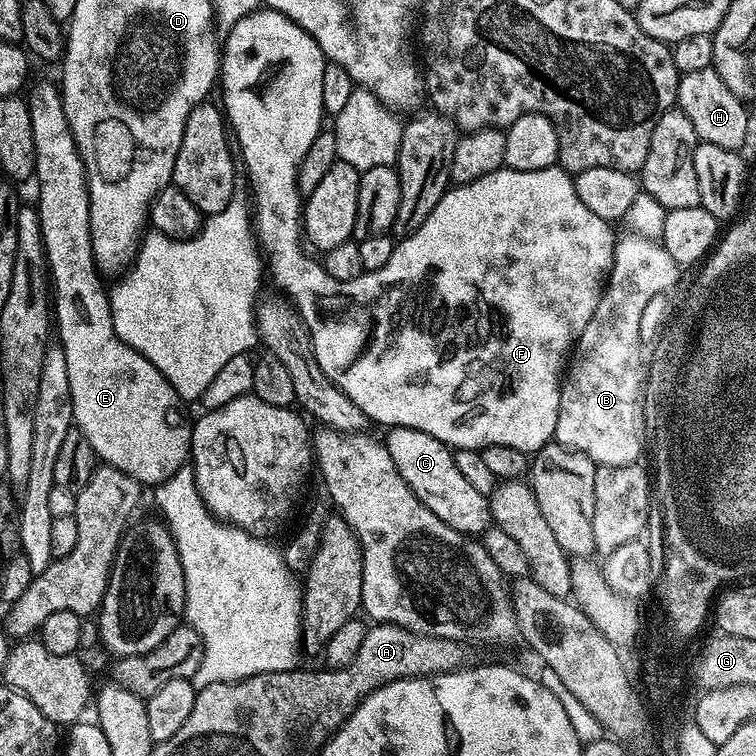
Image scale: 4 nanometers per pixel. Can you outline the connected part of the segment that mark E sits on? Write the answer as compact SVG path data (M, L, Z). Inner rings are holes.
M40 84L33 90L32 96L28 100L28 108L32 111L32 133L34 134L34 150L36 151L36 171L34 173L35 183L40 183L40 208L38 207L38 219L40 222L40 234L44 242L44 255L47 267L50 269L50 280L56 286L56 302L54 298L54 324L60 327L60 337L58 343L66 354L66 370L70 374L70 394L72 395L72 419L75 427L89 440L90 446L96 451L97 457L107 467L117 468L127 476L133 476L141 485L159 486L165 480L185 467L192 450L192 424L184 417L182 401L176 395L171 382L159 372L159 370L144 357L141 352L136 351L124 340L118 338L116 327L112 324L112 305L109 293L104 293L104 284L101 273L96 267L96 259L92 256L92 235L90 234L90 214L88 213L88 182L84 174L84 163L80 161L80 151L76 148L76 143L72 137L72 131L68 125L68 119L64 113L64 101L61 93L52 84Z

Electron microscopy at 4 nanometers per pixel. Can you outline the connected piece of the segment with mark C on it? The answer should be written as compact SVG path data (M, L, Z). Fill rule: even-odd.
M392 426L387 432L386 447L390 458L394 458L394 466L431 515L433 512L442 523L449 524L456 532L483 534L488 531L493 523L489 497L474 490L474 486L466 482L462 470L458 470L456 457L449 445L413 428Z

